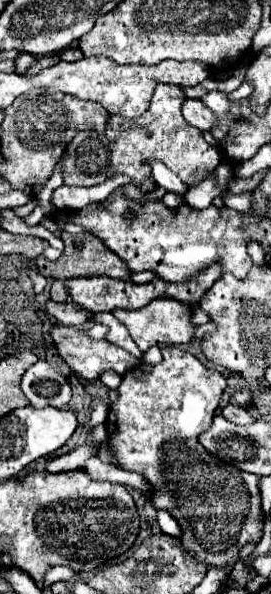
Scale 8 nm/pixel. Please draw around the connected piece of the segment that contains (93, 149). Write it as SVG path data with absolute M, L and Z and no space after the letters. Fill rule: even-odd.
M162 84L156 88L150 108L146 114L142 114L142 118L128 120L110 116L104 134L96 134L90 130L76 134L66 148L68 158L64 164L64 184L94 186L116 174L128 174L138 184L142 182L142 178L150 176L150 168L144 164L144 160L150 158L162 160L174 174L182 178L182 182L190 186L204 180L208 172L212 172L220 164L220 154L216 148L204 142L202 130L188 126L188 122L182 116L184 100L186 96L182 88ZM196 172L198 178L194 178Z

